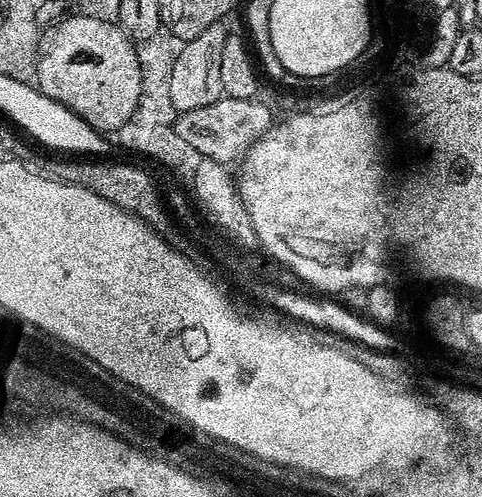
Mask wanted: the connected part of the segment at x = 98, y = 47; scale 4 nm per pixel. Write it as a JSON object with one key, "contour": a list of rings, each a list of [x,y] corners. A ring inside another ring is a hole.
{"contour":[[[70,19],[70,23],[61,23],[58,31],[52,32],[50,39],[42,42],[42,87],[44,94],[74,111],[96,130],[103,133],[118,131],[133,120],[142,96],[137,46],[117,22]]]}

